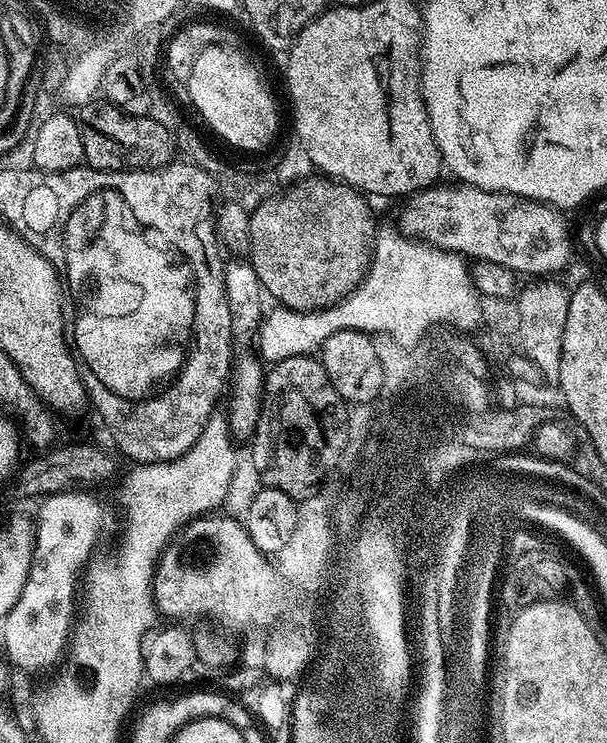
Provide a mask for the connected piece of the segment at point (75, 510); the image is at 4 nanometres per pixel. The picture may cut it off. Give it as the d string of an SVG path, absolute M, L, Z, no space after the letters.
M91 491L87 492L63 492L62 494L54 494L47 497L43 501L44 504L40 508L40 521L35 521L35 544L33 546L33 558L30 562L29 576L26 578L25 586L22 587L21 596L14 603L12 609L9 610L8 615L2 620L4 625L4 648L8 651L6 657L9 665L15 666L17 664L20 668L46 668L54 660L59 661L62 656L62 651L65 649L67 638L70 634L70 627L74 616L74 591L78 586L78 577L81 575L82 567L88 562L92 553L92 546L96 542L96 535L100 532L100 504L95 500Z

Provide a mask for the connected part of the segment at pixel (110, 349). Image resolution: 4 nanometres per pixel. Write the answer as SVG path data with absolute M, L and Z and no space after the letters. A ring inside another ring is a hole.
M103 188L90 194L90 198L86 198L72 211L70 218L62 225L62 231L64 248L72 248L72 256L92 256L92 264L96 264L96 272L100 272L100 276L108 276L108 280L100 280L100 300L96 300L96 308L92 308L92 312L88 312L84 320L80 320L80 332L76 332L76 336L80 336L79 359L84 360L86 366L90 366L90 370L94 370L94 375L102 381L102 386L106 386L106 390L118 394L124 400L151 400L153 396L159 396L179 376L186 359L186 349L190 344L192 311L196 305L192 267L186 263L182 253L173 244L161 239L139 223L138 218L134 218L134 210L126 206L122 194L118 194L113 188Z

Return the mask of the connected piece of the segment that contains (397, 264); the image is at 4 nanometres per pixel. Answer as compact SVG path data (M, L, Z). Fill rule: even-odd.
M394 230L394 232L381 231L377 235L374 241L374 251L372 253L372 263L368 266L368 275L364 277L364 281L361 282L358 287L355 288L346 297L346 299L340 301L339 304L335 304L332 308L322 308L319 312L294 312L290 308L283 306L273 307L273 312L263 317L260 322L258 329L258 340L260 336L260 352L259 355L263 357L265 361L275 362L277 360L285 360L291 356L307 356L309 354L319 353L320 347L326 342L326 338L330 338L330 334L338 334L338 330L354 330L355 332L366 332L369 334L377 334L376 332L389 332L394 339L400 340L400 344L404 348L412 348L420 339L424 336L424 331L427 328L429 330L435 329L437 326L447 325L449 328L461 328L461 327L472 327L472 324L476 323L476 302L475 293L478 290L478 284L472 281L472 276L468 273L465 257L461 256L459 252L446 252L443 248L436 248L433 244L427 242L421 242L419 239L406 236L400 230Z

